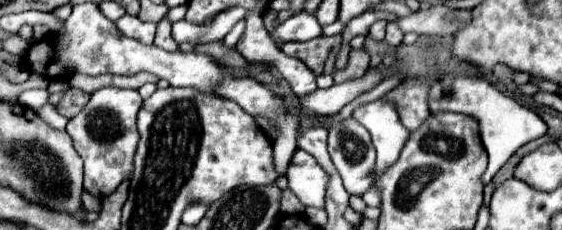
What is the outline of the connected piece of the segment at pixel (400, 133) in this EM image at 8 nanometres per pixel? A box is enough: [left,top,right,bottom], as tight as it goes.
[353,99,409,205]

